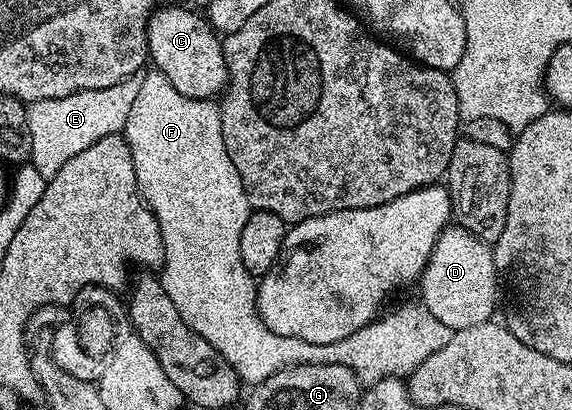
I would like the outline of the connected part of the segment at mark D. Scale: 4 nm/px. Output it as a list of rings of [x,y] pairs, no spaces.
[[[448,225],[439,235],[439,240],[435,242],[433,253],[425,265],[422,277],[419,278],[417,290],[420,291],[421,301],[433,313],[433,317],[438,317],[444,325],[449,325],[452,331],[469,329],[469,325],[481,325],[492,318],[495,311],[495,253],[488,244],[483,243],[473,233],[466,231],[464,227],[458,225]]]

